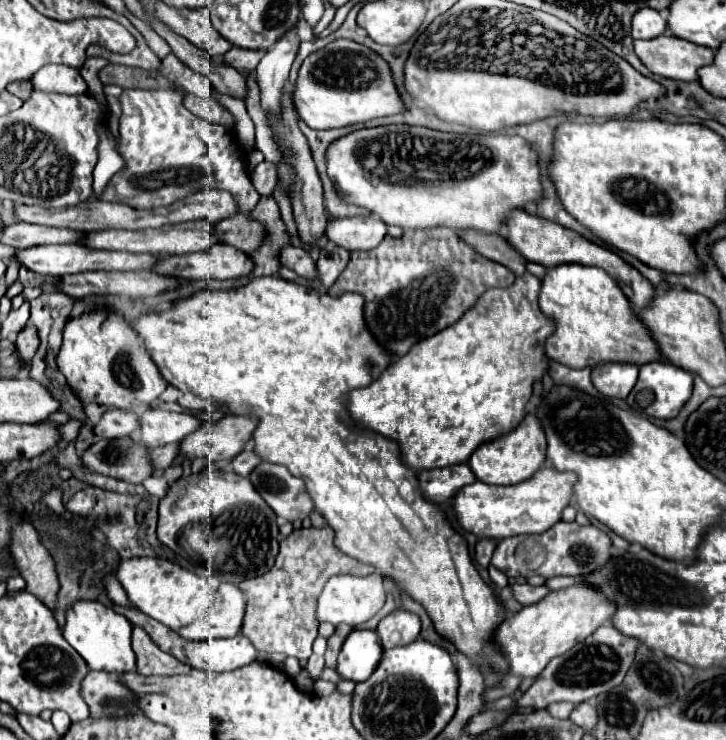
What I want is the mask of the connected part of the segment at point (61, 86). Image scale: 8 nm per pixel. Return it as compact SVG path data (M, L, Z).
M44 65L32 77L32 83L40 91L54 91L66 95L80 95L88 91L88 85L80 71L68 65Z

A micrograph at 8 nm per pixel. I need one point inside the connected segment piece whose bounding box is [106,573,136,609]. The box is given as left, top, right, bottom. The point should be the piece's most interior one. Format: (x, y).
(115, 592)

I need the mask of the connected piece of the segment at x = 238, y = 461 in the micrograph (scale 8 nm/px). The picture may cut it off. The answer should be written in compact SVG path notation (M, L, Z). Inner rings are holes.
M246 449L238 457L232 459L232 471L242 477L248 477L250 471L260 463L262 463L262 457L258 453L254 453L254 449Z

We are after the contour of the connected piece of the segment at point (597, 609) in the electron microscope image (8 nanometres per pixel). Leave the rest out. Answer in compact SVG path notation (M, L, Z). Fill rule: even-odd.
M578 581L568 589L552 591L540 603L528 605L520 613L508 617L496 631L496 643L506 657L512 675L538 677L550 659L564 655L572 645L584 641L594 629L608 623L612 613L616 613L616 605L612 605L604 593L596 593L596 589L588 589L584 581Z

